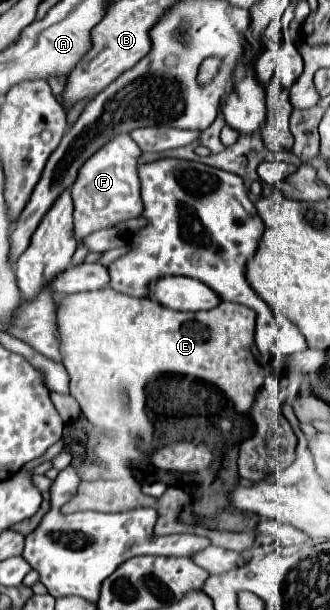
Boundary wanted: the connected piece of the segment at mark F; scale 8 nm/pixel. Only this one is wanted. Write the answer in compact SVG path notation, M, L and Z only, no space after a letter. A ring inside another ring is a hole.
M129 134L115 136L97 150L79 170L77 180L71 186L73 202L75 202L75 238L79 242L77 252L73 256L73 264L81 264L87 256L87 248L83 248L81 238L89 236L95 230L109 228L117 222L137 218L141 214L141 194L139 194L139 178L137 178L137 160L141 150L131 140Z

